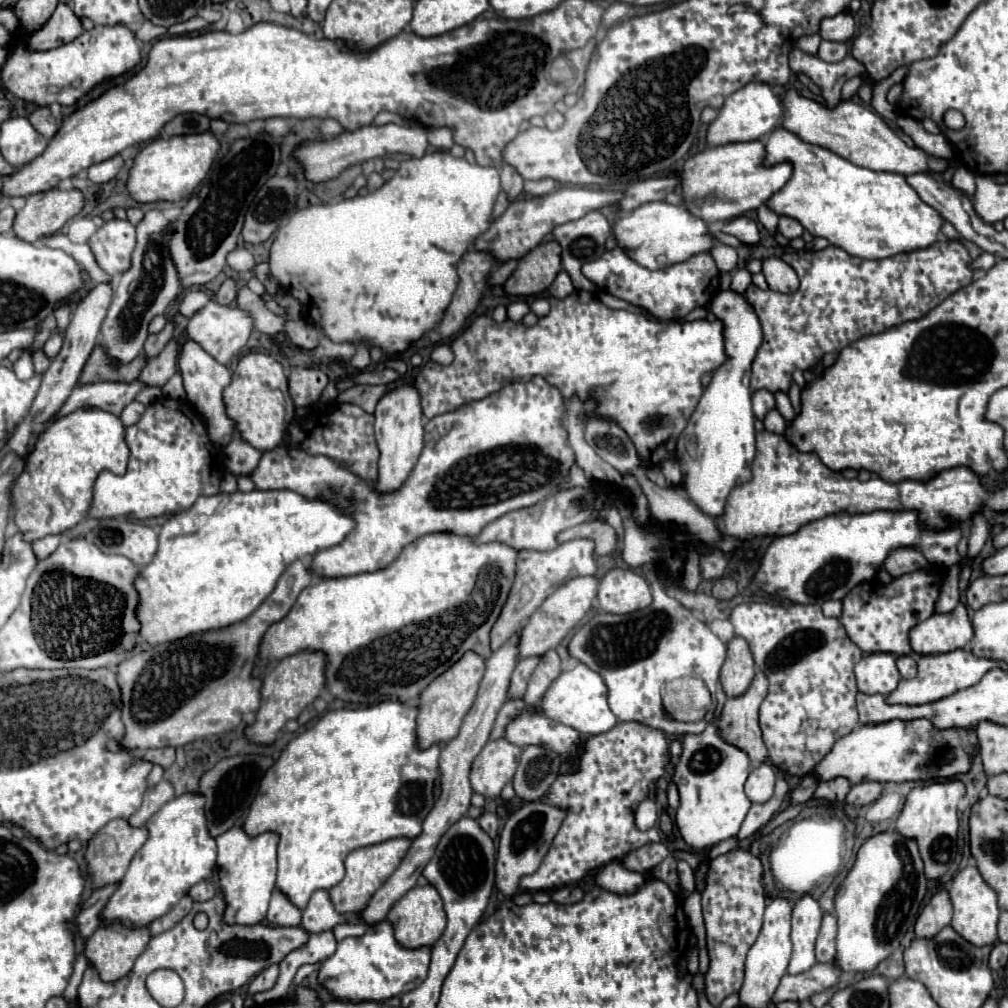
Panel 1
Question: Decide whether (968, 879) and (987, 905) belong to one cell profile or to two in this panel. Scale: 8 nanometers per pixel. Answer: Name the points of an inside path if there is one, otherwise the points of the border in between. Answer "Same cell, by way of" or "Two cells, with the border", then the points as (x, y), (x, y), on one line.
Same cell, by way of (975, 892)

